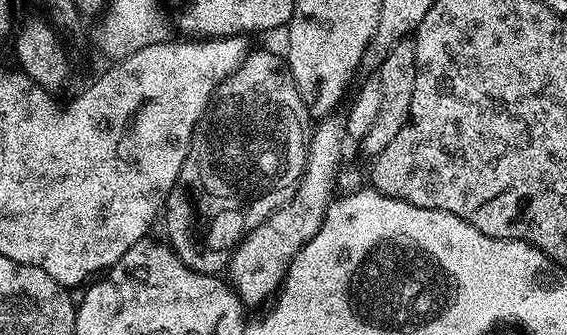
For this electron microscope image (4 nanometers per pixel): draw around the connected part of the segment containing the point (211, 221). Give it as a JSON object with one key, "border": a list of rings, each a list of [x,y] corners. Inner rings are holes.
{"border":[[[261,49],[258,53],[253,51],[246,52],[241,58],[240,65],[225,78],[217,87],[217,92],[213,94],[208,109],[205,110],[204,118],[197,122],[193,129],[193,142],[189,144],[187,159],[179,171],[177,181],[173,184],[173,189],[165,198],[165,207],[163,210],[163,221],[165,217],[165,229],[169,232],[167,238],[177,258],[187,267],[191,267],[197,273],[220,274],[228,266],[229,258],[237,244],[243,240],[255,227],[259,227],[269,216],[277,210],[286,201],[291,199],[291,195],[297,190],[297,185],[305,174],[305,155],[309,138],[311,136],[311,114],[306,106],[304,99],[301,98],[299,87],[295,79],[289,74],[289,66],[284,60],[281,61],[273,53]]]}

